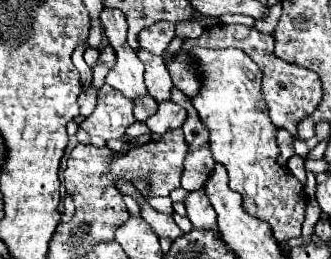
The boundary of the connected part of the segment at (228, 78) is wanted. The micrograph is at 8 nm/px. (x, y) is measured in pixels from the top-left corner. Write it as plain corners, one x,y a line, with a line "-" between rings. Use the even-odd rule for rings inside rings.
191,49
193,57
201,63
203,85
195,99
191,99
197,109
203,125
209,131
209,145
213,159
221,163
229,173
229,187
243,197
243,209
271,225
273,237
281,243
291,237
301,235
301,225
305,221
307,195
303,193
303,185
283,167
279,165
279,147
275,143
275,125
269,121
267,105
261,97
261,69
239,49

